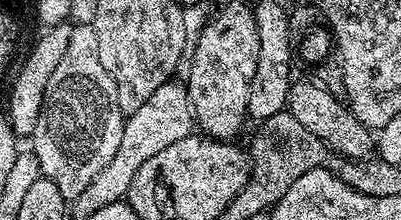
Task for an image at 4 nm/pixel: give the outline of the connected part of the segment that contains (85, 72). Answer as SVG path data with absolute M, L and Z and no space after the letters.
M75 24L68 35L68 48L56 71L52 71L52 79L48 79L44 103L32 134L32 152L38 160L41 176L56 183L67 202L74 202L88 183L112 163L112 155L120 148L124 127L116 83L112 75L104 71L104 63L100 63L94 26Z

